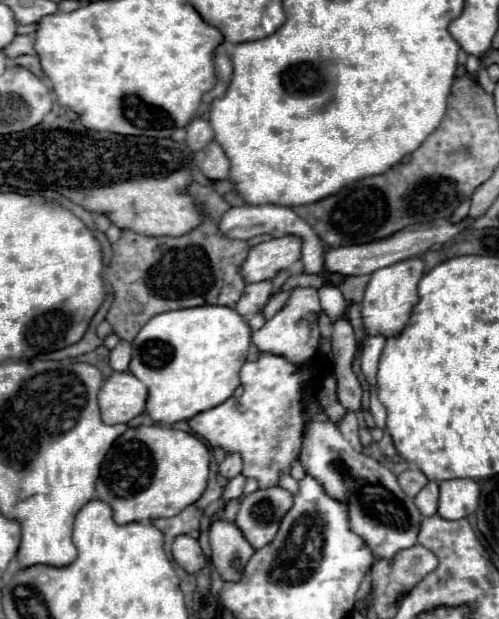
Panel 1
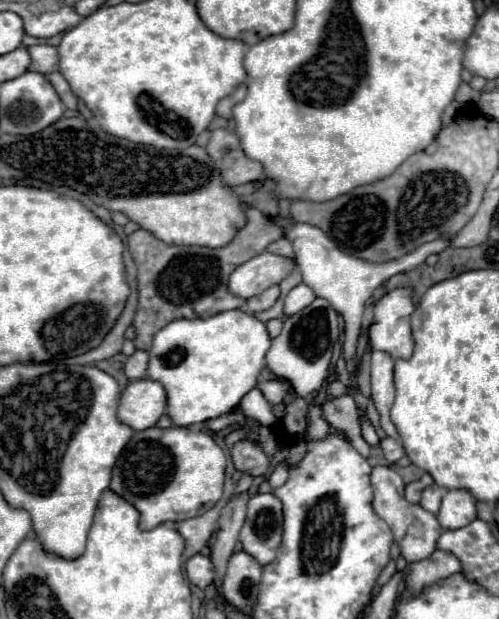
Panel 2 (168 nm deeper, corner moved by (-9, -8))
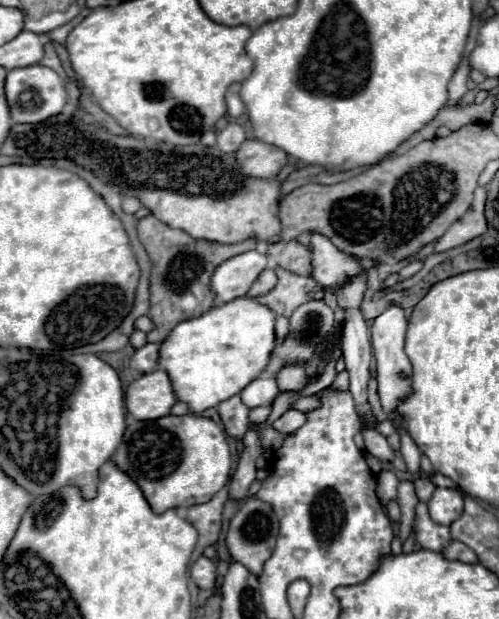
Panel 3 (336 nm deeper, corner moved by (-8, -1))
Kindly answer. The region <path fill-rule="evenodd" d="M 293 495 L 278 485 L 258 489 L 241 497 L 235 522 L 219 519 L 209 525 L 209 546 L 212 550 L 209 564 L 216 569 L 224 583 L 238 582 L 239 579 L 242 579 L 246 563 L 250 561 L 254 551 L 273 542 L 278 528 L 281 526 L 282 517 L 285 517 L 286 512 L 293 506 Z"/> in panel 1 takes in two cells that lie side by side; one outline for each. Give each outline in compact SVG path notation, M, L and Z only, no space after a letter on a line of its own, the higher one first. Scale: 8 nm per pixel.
M277 485L241 497L235 523L254 550L273 542L282 517L293 506L293 495Z
M219 519L209 525L209 532L212 550L209 564L224 583L238 582L254 554L254 547L250 546L234 521Z

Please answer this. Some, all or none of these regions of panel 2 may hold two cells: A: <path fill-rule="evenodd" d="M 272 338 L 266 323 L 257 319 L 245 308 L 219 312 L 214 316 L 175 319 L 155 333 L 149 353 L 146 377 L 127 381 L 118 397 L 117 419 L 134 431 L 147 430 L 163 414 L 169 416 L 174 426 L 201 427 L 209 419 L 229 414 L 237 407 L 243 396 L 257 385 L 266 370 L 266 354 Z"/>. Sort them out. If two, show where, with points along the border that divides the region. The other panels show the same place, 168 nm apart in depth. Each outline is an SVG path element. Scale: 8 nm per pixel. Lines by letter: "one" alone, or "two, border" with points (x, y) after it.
A: two, border (145, 377), (155, 379), (164, 387), (166, 413)

